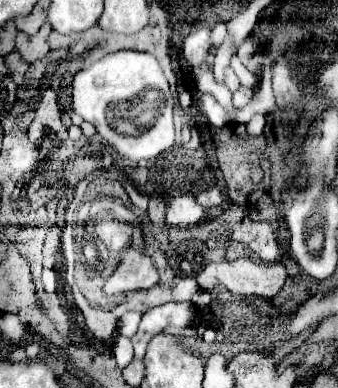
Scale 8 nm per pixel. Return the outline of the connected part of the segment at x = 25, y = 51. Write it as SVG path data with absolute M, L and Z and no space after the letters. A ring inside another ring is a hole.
M45 23L37 35L29 37L19 33L17 37L17 51L23 55L23 59L27 63L33 63L37 59L43 59L49 53L49 33L51 33L51 25Z

